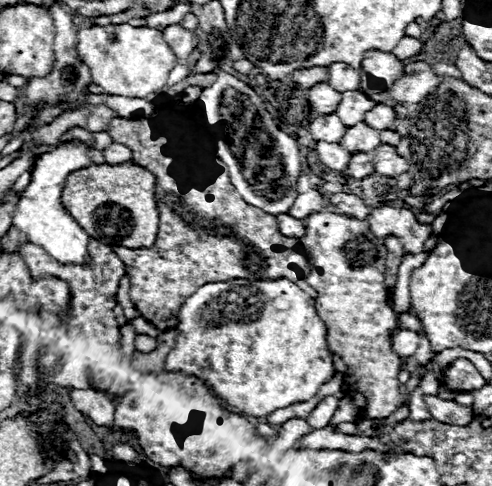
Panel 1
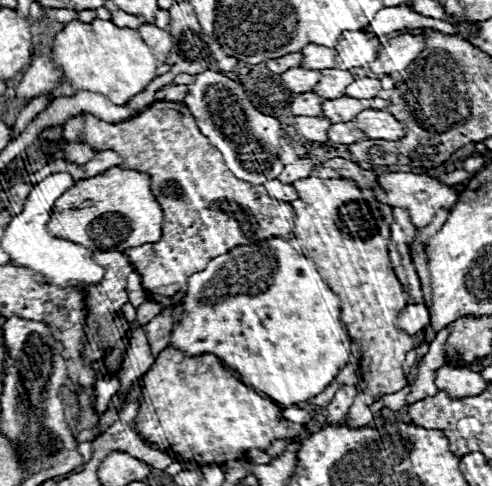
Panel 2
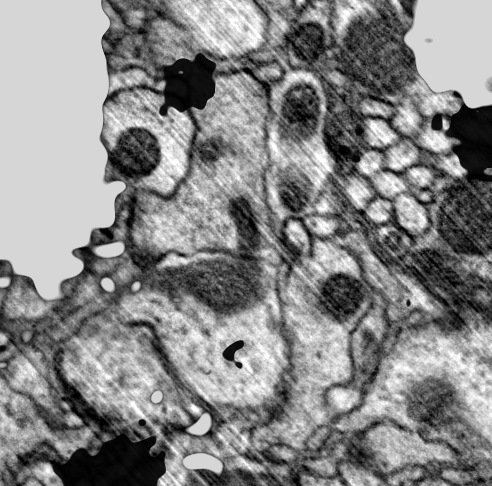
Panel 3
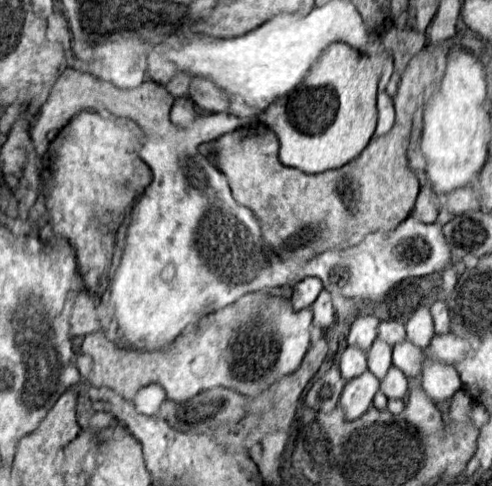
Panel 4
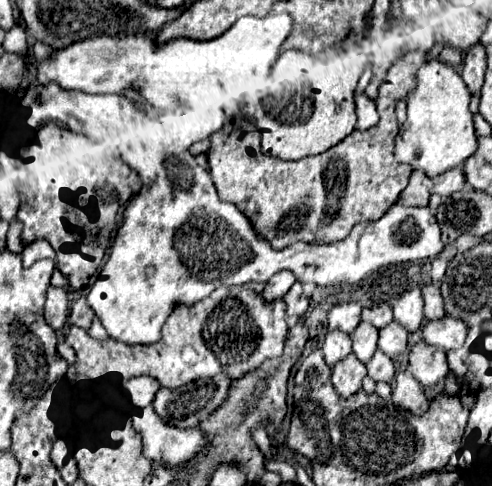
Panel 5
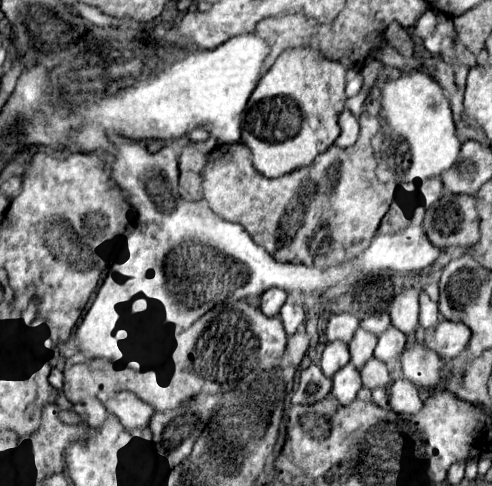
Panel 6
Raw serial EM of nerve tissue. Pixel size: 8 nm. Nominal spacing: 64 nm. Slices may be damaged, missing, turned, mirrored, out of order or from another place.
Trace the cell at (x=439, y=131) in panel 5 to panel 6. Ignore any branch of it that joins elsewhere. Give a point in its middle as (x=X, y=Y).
(x=418, y=141)

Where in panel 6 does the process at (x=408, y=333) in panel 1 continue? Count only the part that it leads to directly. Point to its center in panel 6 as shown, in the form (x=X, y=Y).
(x=131, y=411)

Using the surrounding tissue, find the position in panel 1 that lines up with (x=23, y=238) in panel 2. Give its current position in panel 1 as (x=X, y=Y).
(x=30, y=212)

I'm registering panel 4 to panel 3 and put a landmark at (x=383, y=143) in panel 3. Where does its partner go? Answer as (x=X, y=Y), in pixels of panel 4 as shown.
(x=413, y=339)

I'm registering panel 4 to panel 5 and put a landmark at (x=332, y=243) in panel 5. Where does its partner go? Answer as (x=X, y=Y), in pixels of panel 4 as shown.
(x=353, y=256)

